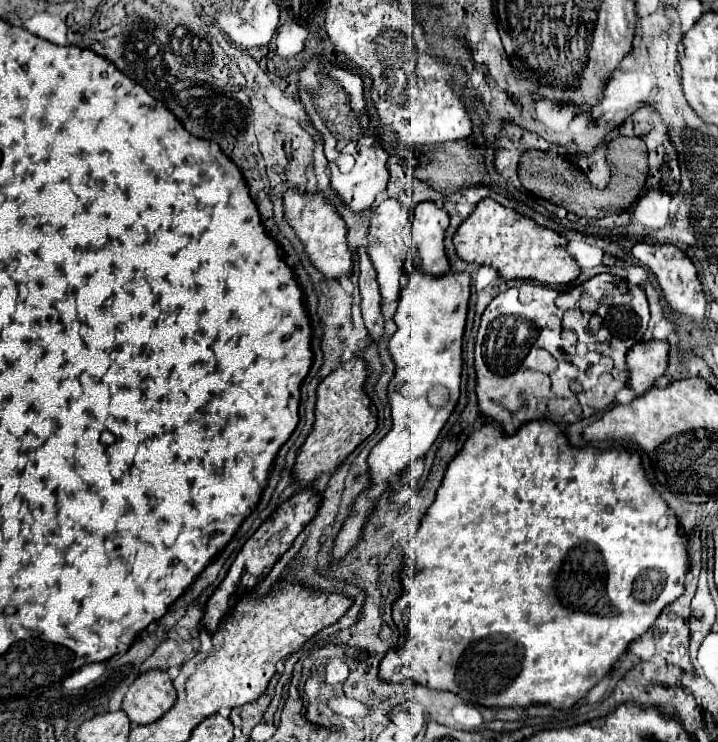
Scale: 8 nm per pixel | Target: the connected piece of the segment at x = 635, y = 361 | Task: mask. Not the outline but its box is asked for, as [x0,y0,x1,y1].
[627,341,667,395]

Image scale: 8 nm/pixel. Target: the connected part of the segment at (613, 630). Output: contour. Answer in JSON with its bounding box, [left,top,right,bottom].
[379,421,687,707]

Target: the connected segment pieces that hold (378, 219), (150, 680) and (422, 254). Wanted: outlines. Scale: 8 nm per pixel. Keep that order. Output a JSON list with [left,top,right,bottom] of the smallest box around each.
[[369,199,409,305],[123,669,177,725],[411,201,449,277]]

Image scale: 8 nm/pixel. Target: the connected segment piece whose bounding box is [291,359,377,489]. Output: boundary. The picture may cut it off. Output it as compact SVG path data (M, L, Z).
M351 359L347 365L339 365L319 383L315 425L307 435L307 441L297 451L297 459L291 471L299 489L309 487L321 475L333 473L355 451L355 447L359 447L375 431L377 413L363 391L365 377L365 363L361 359Z

